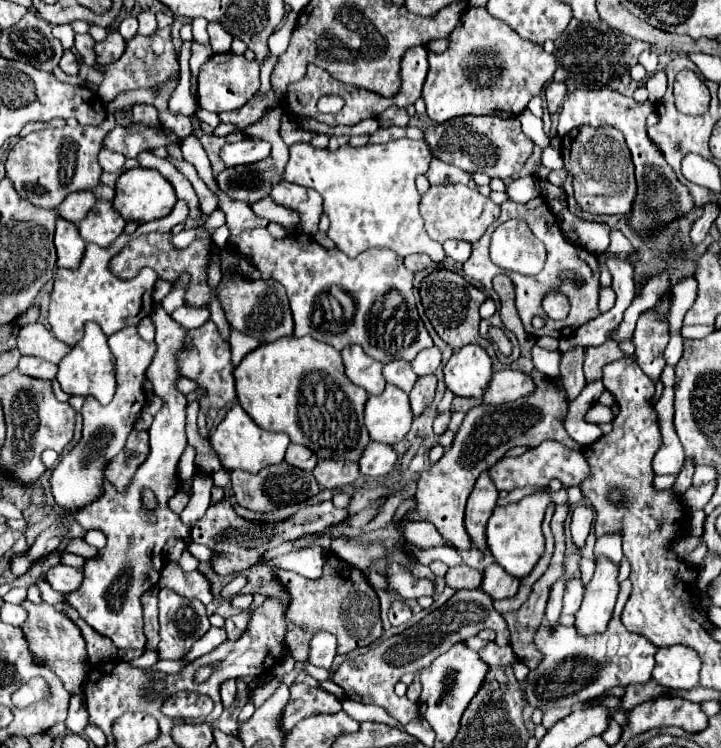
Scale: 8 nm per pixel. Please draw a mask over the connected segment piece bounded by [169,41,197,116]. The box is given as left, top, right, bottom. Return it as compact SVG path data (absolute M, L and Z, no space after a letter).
M184 41L179 53L180 80L179 86L169 98L169 110L175 114L191 116L197 112L197 102L195 96L191 94L189 59L191 57L191 42Z

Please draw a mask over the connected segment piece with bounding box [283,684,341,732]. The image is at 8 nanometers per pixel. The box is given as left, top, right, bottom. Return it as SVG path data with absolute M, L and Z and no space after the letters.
M293 684L289 690L291 700L283 712L283 728L287 728L287 732L303 718L309 718L313 714L335 714L341 710L341 702L323 688Z

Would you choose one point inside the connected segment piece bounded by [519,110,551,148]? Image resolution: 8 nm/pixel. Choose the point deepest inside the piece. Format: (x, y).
(533, 126)

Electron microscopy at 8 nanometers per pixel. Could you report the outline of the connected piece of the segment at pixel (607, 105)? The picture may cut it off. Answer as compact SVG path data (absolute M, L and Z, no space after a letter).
M601 88L601 90L575 90L569 94L563 102L561 114L559 114L559 136L565 136L571 128L577 126L615 126L619 132L623 132L626 144L631 150L633 164L635 164L635 176L637 176L637 198L635 208L631 210L631 226L639 236L645 236L647 230L655 230L667 222L671 222L677 216L683 216L693 210L693 200L687 192L687 188L677 180L671 166L665 162L659 148L649 140L645 120L653 112L653 104L647 100L643 104L637 104L633 98L627 98L619 92Z

